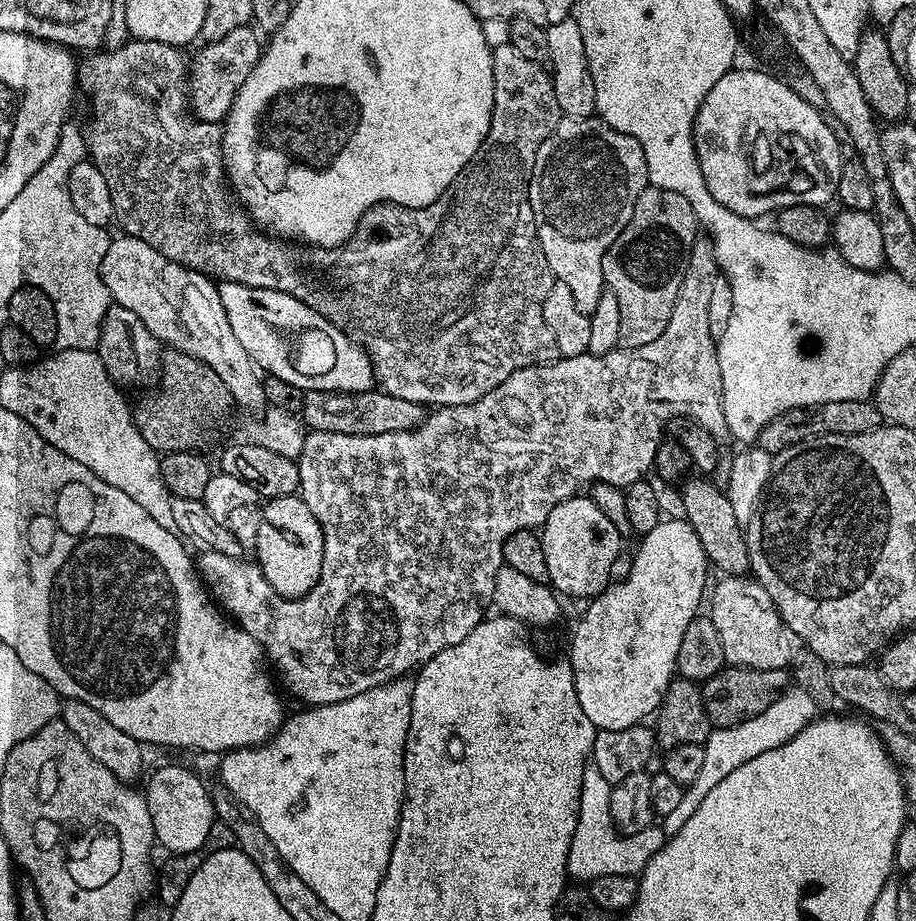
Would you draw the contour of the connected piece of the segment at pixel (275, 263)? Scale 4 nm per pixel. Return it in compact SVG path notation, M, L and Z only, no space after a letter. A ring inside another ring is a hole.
M132 38L113 50L108 50L112 52L104 51L100 50L89 55L92 57L85 64L79 65L78 84L81 89L84 87L92 95L92 125L87 125L86 128L88 156L92 163L98 166L98 170L102 170L102 178L106 178L106 186L110 186L110 202L114 202L112 214L115 223L117 225L120 223L124 227L121 228L123 235L142 238L142 242L157 248L168 260L181 264L183 268L203 272L213 281L238 282L242 286L251 288L269 288L298 298L306 306L310 306L310 310L326 317L329 324L334 324L348 333L353 341L367 352L368 359L372 362L375 383L394 398L406 398L406 402L441 408L478 402L478 398L490 394L490 390L506 382L506 378L510 378L510 374L514 374L518 369L529 368L535 364L547 364L557 359L554 334L550 334L550 326L546 326L542 314L542 302L546 302L546 294L554 283L554 277L536 237L536 223L528 201L528 184L532 181L538 146L542 146L542 142L556 128L556 123L562 119L562 113L558 106L558 98L554 98L551 75L540 65L518 54L518 50L512 44L492 49L494 110L490 130L482 146L478 146L478 154L474 154L474 158L470 158L470 162L458 174L456 183L450 185L433 204L425 208L404 208L401 204L375 204L364 215L362 224L365 229L368 227L370 231L381 232L384 236L357 234L336 248L317 248L305 246L300 242L289 242L284 238L269 238L252 223L248 213L230 191L226 179L224 155L220 149L221 125L211 120L198 120L190 111L186 87L190 64L186 56L184 60L183 54L180 53L183 51L177 45Z

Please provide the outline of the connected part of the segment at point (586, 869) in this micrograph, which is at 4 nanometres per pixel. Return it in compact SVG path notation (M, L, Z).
M585 767L578 822L574 826L574 838L568 851L568 874L573 881L591 882L599 876L636 876L644 871L653 854L662 850L666 839L663 827L653 826L629 836L617 830L610 814L612 786L606 778L602 778L602 774L598 774L596 768Z

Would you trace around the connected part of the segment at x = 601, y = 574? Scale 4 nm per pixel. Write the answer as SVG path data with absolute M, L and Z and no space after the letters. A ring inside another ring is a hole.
M577 494L556 504L542 525L539 538L546 554L548 584L561 597L591 598L607 589L612 580L614 558L622 550L622 537L588 494Z

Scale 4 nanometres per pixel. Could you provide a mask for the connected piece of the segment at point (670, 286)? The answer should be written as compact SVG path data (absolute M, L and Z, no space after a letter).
M651 186L638 194L630 222L626 222L602 258L607 291L618 298L622 313L620 344L623 347L646 346L646 342L654 342L666 330L697 239L698 221L685 196Z

